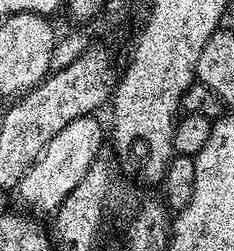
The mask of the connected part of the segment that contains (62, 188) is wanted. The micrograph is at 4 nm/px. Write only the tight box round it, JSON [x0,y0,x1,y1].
[16,115,106,213]

